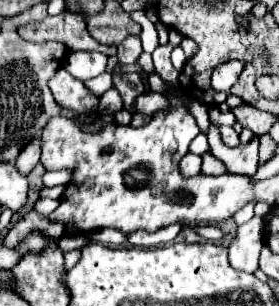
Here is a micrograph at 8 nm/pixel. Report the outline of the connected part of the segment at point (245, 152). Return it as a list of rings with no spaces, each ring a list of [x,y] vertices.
[[[215,126],[209,128],[207,138],[209,138],[211,152],[225,164],[229,174],[253,176],[257,172],[257,146],[259,146],[257,138],[253,142],[249,142],[249,144],[239,144],[237,148],[227,148],[221,142]]]

